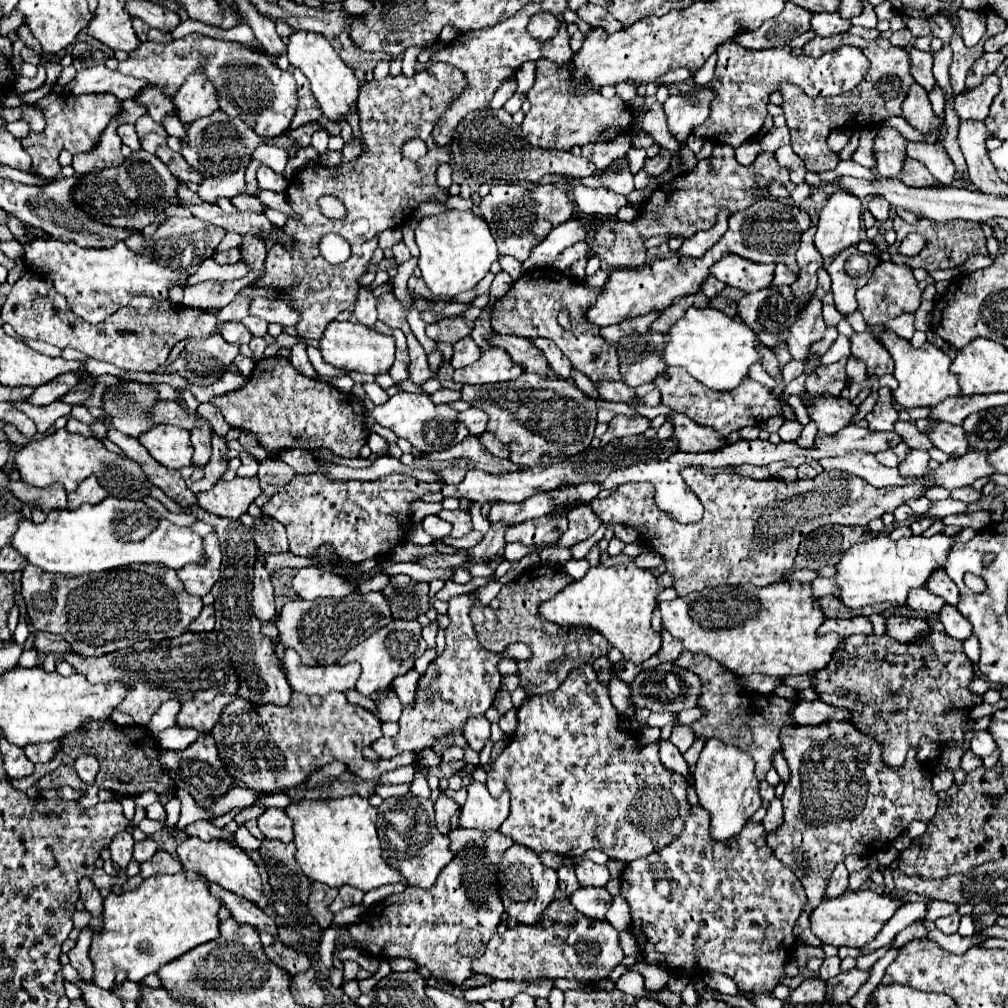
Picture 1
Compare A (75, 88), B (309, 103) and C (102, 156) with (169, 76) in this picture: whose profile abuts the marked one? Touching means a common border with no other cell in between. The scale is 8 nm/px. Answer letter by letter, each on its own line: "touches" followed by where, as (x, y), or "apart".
A: touches (132, 76)
B: touches (296, 94)
C: apart

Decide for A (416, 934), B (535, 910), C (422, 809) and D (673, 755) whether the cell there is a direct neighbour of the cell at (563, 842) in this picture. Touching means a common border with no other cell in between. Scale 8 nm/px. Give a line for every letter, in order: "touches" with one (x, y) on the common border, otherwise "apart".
A: touches (507, 836)
B: touches (527, 847)
C: apart
D: touches (665, 766)

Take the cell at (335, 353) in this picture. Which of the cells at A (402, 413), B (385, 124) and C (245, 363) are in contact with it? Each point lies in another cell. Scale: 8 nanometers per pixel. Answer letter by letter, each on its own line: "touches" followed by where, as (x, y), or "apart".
A: apart
B: touches (325, 328)
C: apart

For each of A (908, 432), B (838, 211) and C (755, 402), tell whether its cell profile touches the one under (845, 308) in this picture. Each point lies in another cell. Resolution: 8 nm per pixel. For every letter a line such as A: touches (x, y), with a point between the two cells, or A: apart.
A: apart
B: touches (841, 252)
C: apart

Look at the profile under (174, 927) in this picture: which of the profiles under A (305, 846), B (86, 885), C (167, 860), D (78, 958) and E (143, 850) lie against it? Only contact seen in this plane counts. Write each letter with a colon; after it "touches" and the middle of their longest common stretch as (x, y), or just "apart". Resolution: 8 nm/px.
A: apart
B: touches (101, 916)
C: touches (164, 873)
D: touches (89, 957)
E: apart

